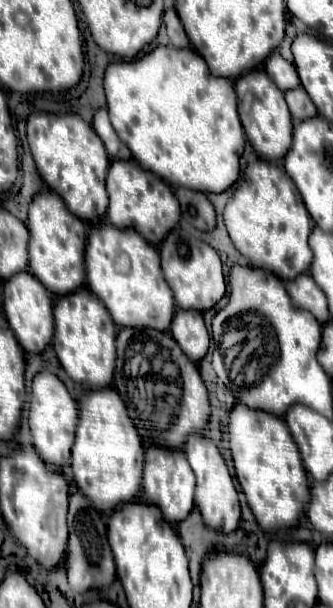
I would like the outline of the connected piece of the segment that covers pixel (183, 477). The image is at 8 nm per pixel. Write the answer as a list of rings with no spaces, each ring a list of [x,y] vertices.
[[[149,445],[145,453],[145,469],[143,469],[143,499],[159,505],[163,517],[169,523],[179,523],[193,509],[193,491],[195,491],[195,475],[187,461],[187,455],[181,447],[167,449],[159,445]]]

